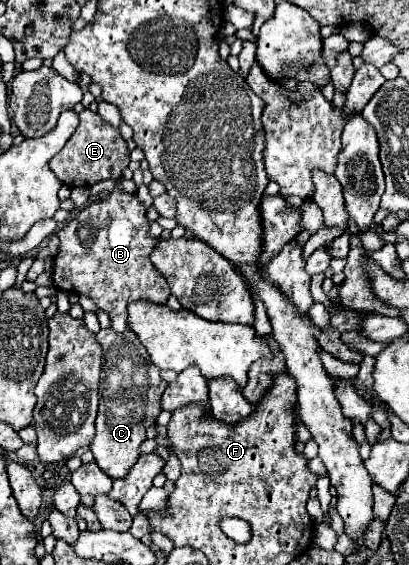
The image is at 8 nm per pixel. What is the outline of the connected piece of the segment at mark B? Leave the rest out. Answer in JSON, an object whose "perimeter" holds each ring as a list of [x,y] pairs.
{"perimeter":[[[116,183],[106,187],[106,191],[108,191],[108,197],[104,201],[86,205],[68,225],[58,229],[56,235],[60,237],[60,247],[54,257],[52,281],[54,281],[54,287],[60,291],[90,297],[104,313],[110,315],[112,329],[122,333],[122,331],[128,331],[128,325],[126,325],[128,301],[148,299],[154,303],[166,303],[166,299],[170,297],[170,289],[168,289],[164,275],[160,271],[156,271],[156,267],[150,261],[150,251],[152,251],[152,247],[156,247],[156,243],[160,239],[150,237],[150,233],[148,233],[150,221],[146,219],[146,209],[144,209],[142,201],[136,195],[130,195],[122,189],[118,189]]]}

